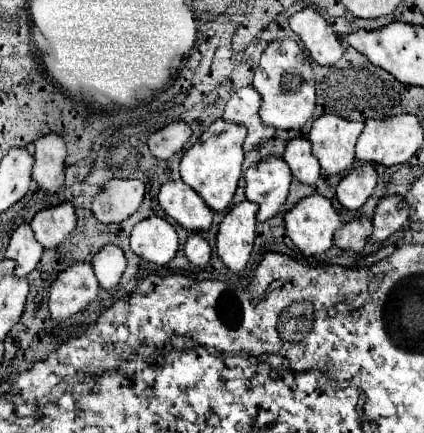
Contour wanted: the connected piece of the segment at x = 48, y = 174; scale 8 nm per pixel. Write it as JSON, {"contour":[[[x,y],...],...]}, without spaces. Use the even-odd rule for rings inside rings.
{"contour":[[[46,134],[34,142],[32,178],[46,192],[56,192],[64,184],[66,144],[58,134]]]}

